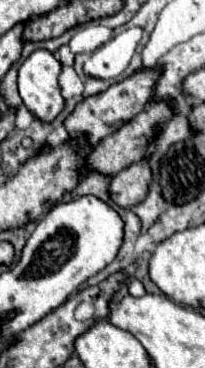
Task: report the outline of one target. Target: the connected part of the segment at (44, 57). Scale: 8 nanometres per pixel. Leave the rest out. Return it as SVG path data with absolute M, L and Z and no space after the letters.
M47 49L33 51L19 67L19 95L41 121L53 121L63 111L59 75L63 65Z

